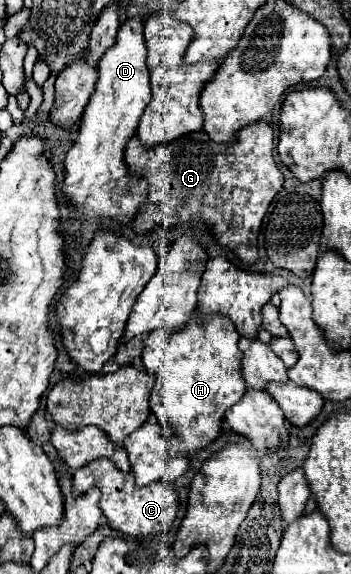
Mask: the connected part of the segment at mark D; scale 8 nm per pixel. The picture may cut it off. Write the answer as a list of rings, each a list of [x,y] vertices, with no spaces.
[[[134,17],[134,21],[124,21],[120,25],[116,43],[98,63],[100,77],[84,109],[78,139],[66,153],[66,179],[62,191],[78,207],[78,217],[112,217],[128,223],[148,199],[146,179],[132,175],[124,161],[126,143],[150,103],[150,75],[146,69],[146,39],[142,37],[142,29],[144,17]]]

